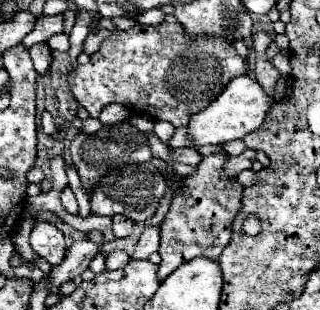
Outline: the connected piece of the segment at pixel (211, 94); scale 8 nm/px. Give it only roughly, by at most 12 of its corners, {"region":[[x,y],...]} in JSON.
{"region":[[180,22],[108,36],[68,86],[178,128],[248,60]]}

